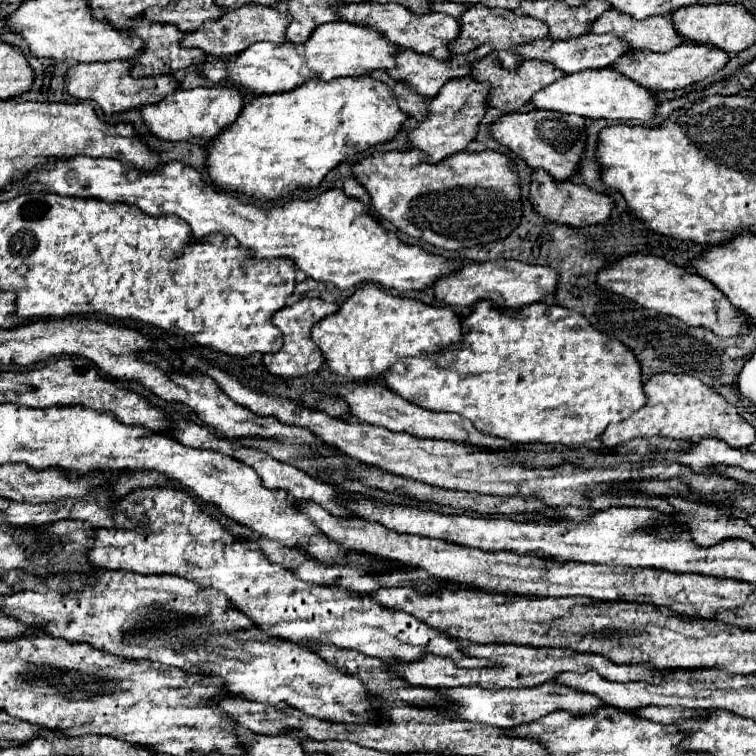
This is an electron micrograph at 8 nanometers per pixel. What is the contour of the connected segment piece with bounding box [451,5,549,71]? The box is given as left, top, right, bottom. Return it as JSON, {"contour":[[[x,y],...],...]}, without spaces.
{"contour":[[[471,5],[461,17],[461,35],[457,37],[455,43],[451,43],[451,51],[455,55],[461,55],[461,53],[473,51],[485,43],[491,43],[491,45],[495,45],[495,51],[497,51],[501,65],[505,69],[515,71],[521,65],[521,55],[517,55],[513,51],[513,47],[531,43],[535,39],[545,39],[547,35],[549,35],[549,31],[547,31],[545,23],[541,23],[529,15],[519,15],[519,13],[507,11],[507,9],[489,9],[483,5]]]}

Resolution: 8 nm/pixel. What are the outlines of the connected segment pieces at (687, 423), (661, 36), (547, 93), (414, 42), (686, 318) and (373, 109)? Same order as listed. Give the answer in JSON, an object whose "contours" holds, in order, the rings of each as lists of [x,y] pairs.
{"contours":[[[[661,373],[653,375],[645,383],[645,393],[649,397],[647,405],[633,413],[629,419],[609,425],[601,437],[601,443],[607,447],[621,445],[635,437],[669,437],[669,439],[703,439],[717,437],[723,439],[733,449],[749,447],[755,441],[755,429],[739,415],[737,407],[731,405],[725,397],[715,393],[711,387],[703,385],[695,377],[689,375],[671,375]]],[[[611,9],[591,25],[591,31],[597,35],[615,33],[633,49],[649,49],[657,53],[665,53],[683,43],[683,37],[673,27],[671,15],[637,21],[631,15]]],[[[597,69],[597,71],[579,71],[573,75],[565,75],[551,83],[549,87],[535,93],[531,103],[537,109],[551,109],[561,113],[575,113],[589,119],[609,119],[609,121],[651,121],[657,115],[657,97],[653,91],[641,87],[639,83],[631,81],[623,73],[615,69]]],[[[351,3],[351,5],[343,5],[339,9],[339,17],[343,21],[349,23],[357,23],[357,25],[367,25],[371,29],[375,29],[377,33],[383,33],[383,37],[403,49],[411,49],[417,53],[425,53],[437,59],[449,59],[451,51],[449,51],[449,43],[459,35],[459,21],[455,17],[449,17],[445,13],[429,13],[429,15],[417,15],[397,3]]],[[[629,255],[619,263],[603,269],[597,277],[597,283],[613,293],[619,293],[639,305],[677,317],[689,327],[711,329],[719,337],[747,335],[751,325],[745,321],[743,313],[729,303],[729,299],[705,277],[689,273],[683,267],[677,267],[661,257],[653,255]]],[[[311,79],[293,91],[281,95],[259,95],[245,105],[237,123],[225,127],[221,135],[211,141],[207,157],[209,175],[223,187],[223,191],[277,201],[291,195],[295,189],[315,189],[331,169],[347,161],[351,155],[391,141],[407,119],[409,115],[399,109],[391,87],[377,79],[333,79],[329,83],[323,79]]]]}

